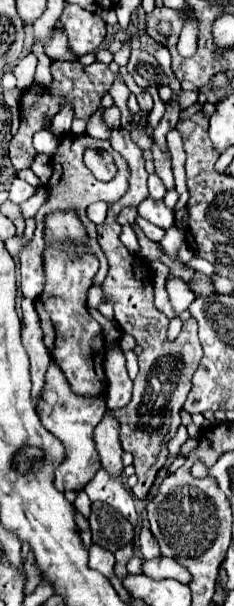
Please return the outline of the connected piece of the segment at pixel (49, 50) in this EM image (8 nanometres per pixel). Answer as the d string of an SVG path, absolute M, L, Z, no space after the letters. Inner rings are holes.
M60 22L54 24L52 36L46 42L44 52L46 52L46 56L50 60L68 60L68 62L76 62L78 60L78 56L68 48L68 38L64 36L64 32L60 32Z

